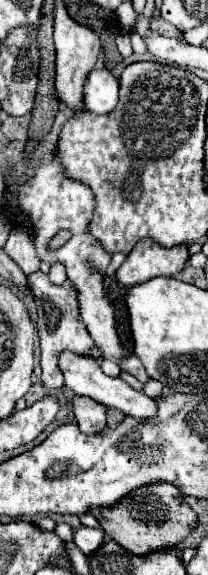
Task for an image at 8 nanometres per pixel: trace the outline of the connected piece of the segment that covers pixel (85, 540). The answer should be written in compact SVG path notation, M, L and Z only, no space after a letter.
M79 527L79 529L75 529L73 541L75 541L75 545L77 545L87 557L91 557L91 555L105 543L105 533L103 533L101 529Z

